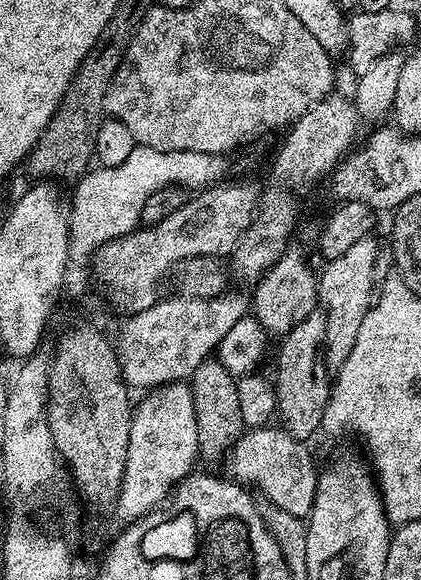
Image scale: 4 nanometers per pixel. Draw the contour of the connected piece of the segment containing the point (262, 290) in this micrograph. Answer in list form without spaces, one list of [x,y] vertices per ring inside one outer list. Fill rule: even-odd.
[[[295,247],[288,248],[254,284],[251,291],[251,313],[270,336],[285,335],[318,308],[318,282],[316,272],[312,271],[302,253]]]

